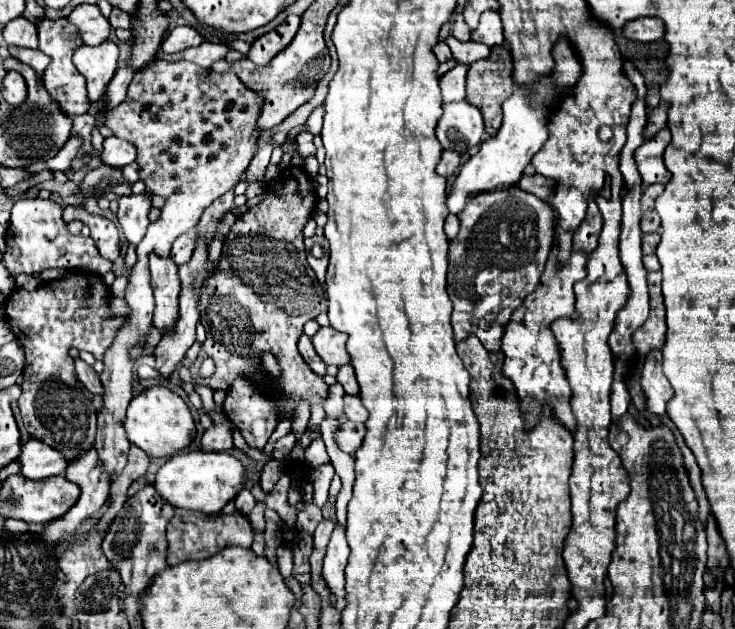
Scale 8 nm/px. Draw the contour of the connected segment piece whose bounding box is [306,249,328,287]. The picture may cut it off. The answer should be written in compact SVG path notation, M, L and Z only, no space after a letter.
M310 249L306 251L308 253L308 263L310 263L310 267L314 269L314 273L316 273L316 277L318 277L318 281L322 283L322 287L326 285L326 267L328 267L328 253L322 257L322 259L316 259L312 253L310 253Z

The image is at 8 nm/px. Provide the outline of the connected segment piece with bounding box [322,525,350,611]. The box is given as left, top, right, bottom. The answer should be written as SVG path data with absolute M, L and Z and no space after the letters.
M338 525L330 537L328 543L328 551L324 555L324 567L322 567L322 575L328 583L328 587L332 589L332 593L336 595L338 603L336 609L344 609L346 607L346 599L344 599L344 567L350 555L350 547L346 541L346 529L342 525Z

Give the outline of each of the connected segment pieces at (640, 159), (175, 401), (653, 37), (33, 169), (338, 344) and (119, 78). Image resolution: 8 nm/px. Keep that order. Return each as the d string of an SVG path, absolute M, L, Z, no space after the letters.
M662 129L654 139L646 141L636 149L636 165L642 175L644 185L652 183L668 183L670 181L670 171L664 165L664 149L670 143L670 129Z
M152 387L134 397L132 405L128 405L124 427L130 443L146 451L148 457L172 457L188 447L196 437L196 423L186 401L168 387Z
M640 17L624 27L624 35L634 41L658 41L664 37L664 21L658 17Z
M72 137L72 139L64 145L64 149L60 149L60 153L58 153L54 159L32 163L26 171L28 171L28 173L40 173L42 169L58 169L58 171L66 171L66 169L70 167L70 163L78 157L82 143L84 143L84 141L82 141L80 137Z
M320 327L320 331L312 337L312 343L326 365L340 367L350 363L350 357L346 351L346 333L340 333L332 327Z
M122 65L116 71L114 79L110 81L110 85L106 89L106 107L116 107L116 105L120 105L126 99L126 89L128 89L134 73L136 71L130 65Z

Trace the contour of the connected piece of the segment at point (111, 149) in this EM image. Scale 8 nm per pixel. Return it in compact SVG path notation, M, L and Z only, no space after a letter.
M118 137L104 139L102 163L112 167L124 167L124 165L130 165L134 159L136 159L136 147L132 143Z

